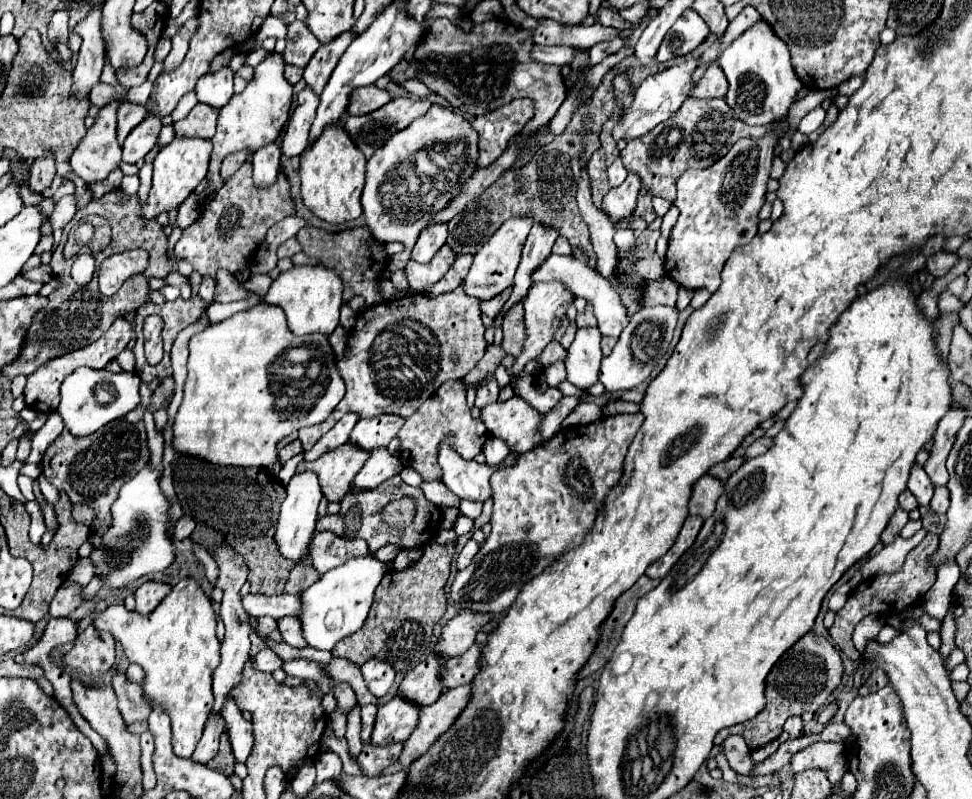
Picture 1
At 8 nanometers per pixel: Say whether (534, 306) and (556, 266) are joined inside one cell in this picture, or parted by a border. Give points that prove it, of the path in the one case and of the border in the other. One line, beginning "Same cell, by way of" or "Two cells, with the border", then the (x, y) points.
Two cells, with the border (533, 283), (541, 281), (560, 281), (563, 282), (564, 286), (566, 286), (568, 290), (571, 290), (572, 294), (575, 294), (577, 297)

